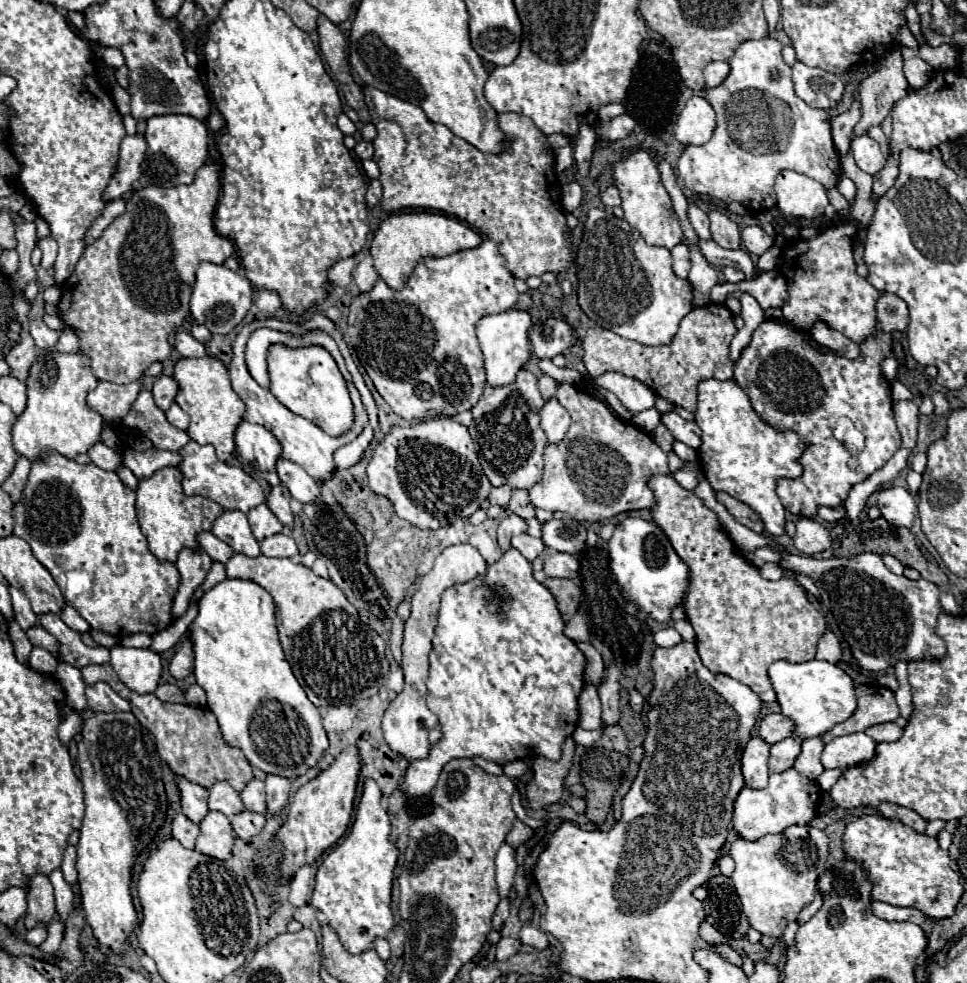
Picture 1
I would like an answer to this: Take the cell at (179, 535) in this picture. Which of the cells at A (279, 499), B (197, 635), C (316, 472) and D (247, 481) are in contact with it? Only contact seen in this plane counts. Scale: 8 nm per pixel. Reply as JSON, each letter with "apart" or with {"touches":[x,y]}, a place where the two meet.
{"A":"apart","B":"apart","C":"apart","D":{"touches":[196,495]}}

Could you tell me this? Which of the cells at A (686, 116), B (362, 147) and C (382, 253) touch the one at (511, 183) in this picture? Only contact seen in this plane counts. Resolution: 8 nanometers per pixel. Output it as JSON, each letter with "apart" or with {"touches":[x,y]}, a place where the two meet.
{"A":"apart","B":{"touches":[373,149]},"C":{"touches":[467,224]}}

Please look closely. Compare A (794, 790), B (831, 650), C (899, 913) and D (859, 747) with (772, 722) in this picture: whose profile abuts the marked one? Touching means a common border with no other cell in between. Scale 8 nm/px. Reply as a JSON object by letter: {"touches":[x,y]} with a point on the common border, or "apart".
{"A":"apart","B":"apart","C":"apart","D":"apart"}

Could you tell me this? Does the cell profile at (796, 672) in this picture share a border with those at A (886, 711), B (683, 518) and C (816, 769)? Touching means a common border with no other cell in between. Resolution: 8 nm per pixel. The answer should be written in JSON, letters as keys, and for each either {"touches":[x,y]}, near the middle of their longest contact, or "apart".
{"A":{"touches":[850,715]},"B":{"touches":[786,660]},"C":{"touches":[814,736]}}

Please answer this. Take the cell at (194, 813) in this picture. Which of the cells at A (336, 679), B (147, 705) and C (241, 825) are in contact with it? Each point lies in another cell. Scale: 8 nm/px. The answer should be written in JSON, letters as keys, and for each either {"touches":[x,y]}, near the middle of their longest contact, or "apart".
{"A":"apart","B":{"touches":[190,780]},"C":"apart"}

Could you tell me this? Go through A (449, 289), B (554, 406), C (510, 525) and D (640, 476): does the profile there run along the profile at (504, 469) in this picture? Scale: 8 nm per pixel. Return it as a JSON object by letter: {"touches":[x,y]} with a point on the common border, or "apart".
{"A":{"touches":[480,397]},"B":{"touches":[540,424]},"C":"apart","D":{"touches":[542,469]}}

